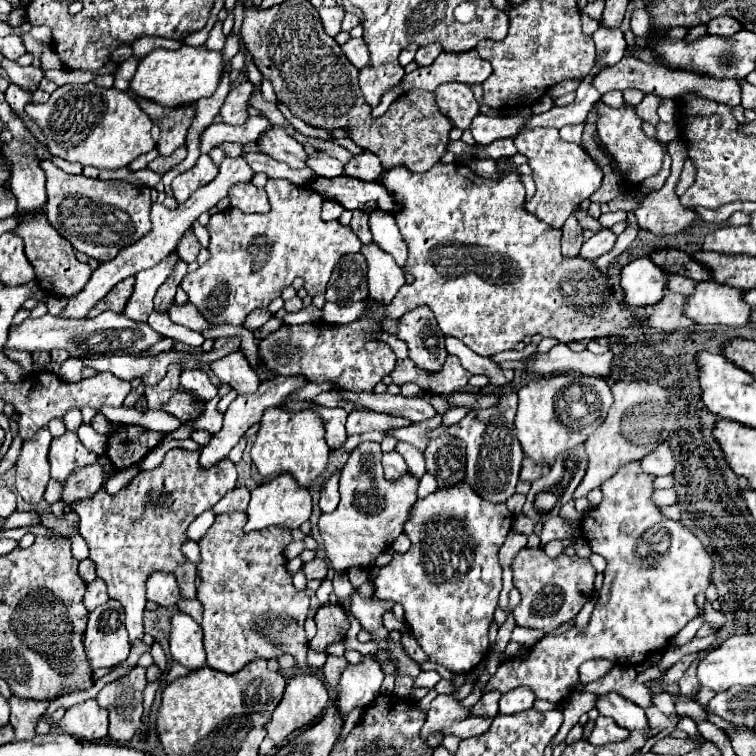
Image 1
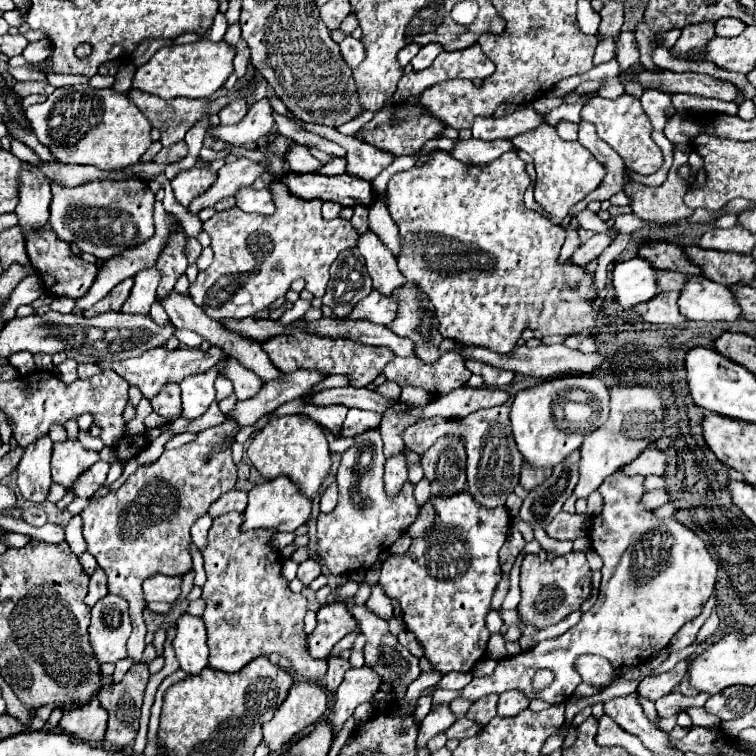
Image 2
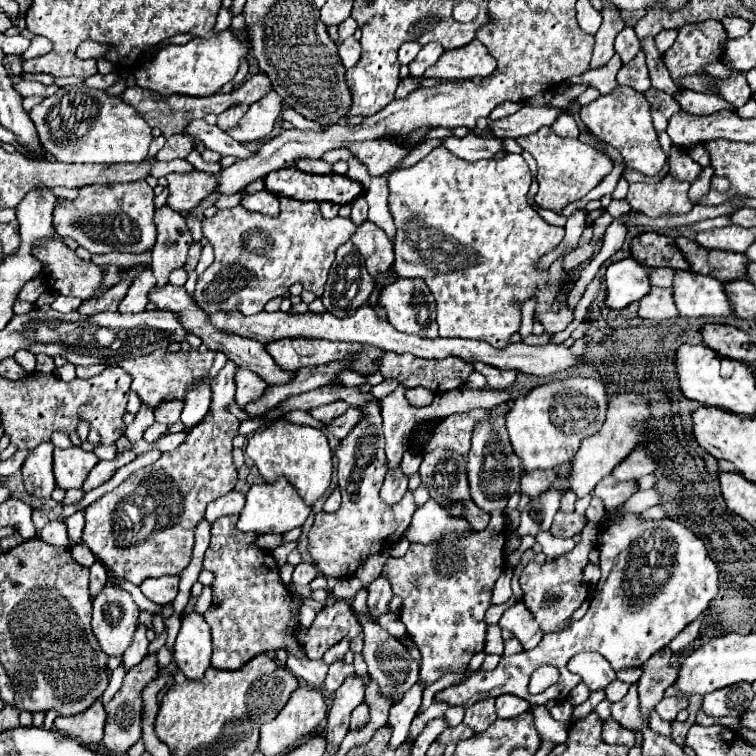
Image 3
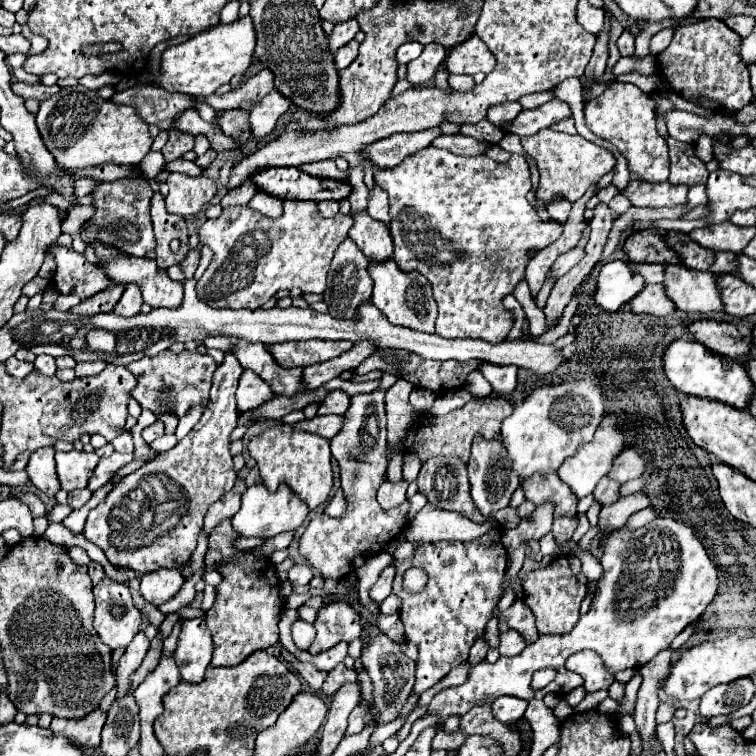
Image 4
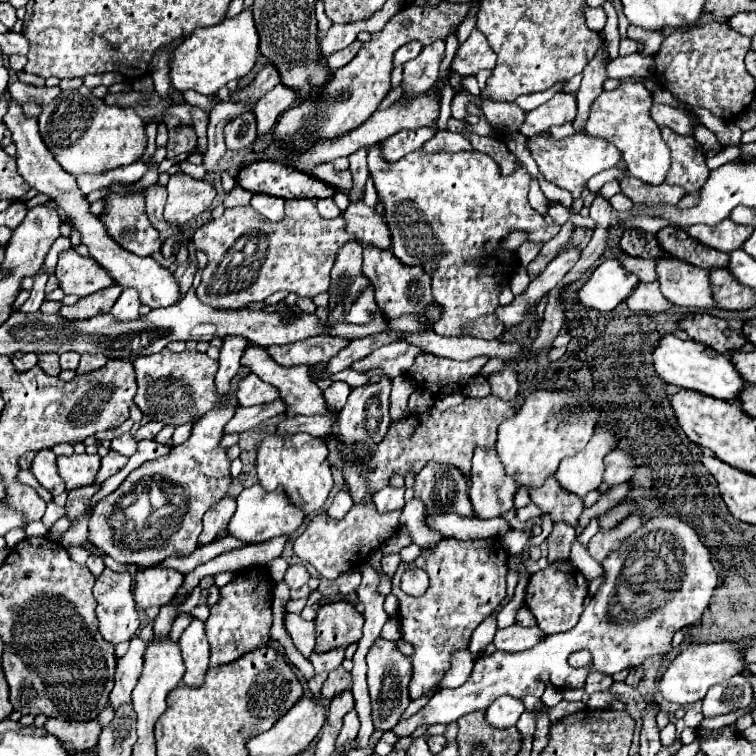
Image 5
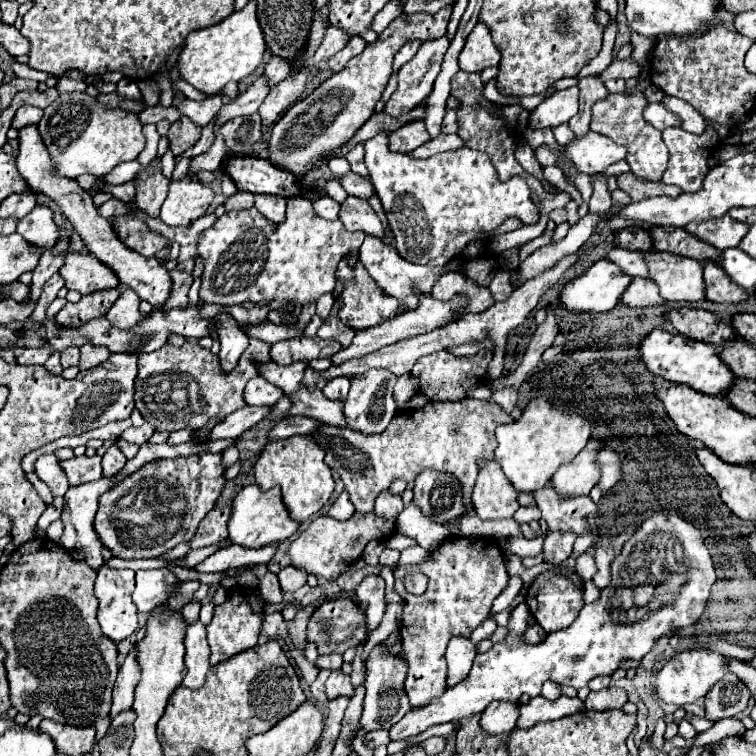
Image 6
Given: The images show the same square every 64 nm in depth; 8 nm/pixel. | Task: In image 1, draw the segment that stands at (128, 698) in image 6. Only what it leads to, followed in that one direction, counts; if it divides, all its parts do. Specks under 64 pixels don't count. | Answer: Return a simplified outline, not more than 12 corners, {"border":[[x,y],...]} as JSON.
{"border":[[172,448],[118,494],[72,504],[96,574],[144,636],[146,578],[236,484]]}

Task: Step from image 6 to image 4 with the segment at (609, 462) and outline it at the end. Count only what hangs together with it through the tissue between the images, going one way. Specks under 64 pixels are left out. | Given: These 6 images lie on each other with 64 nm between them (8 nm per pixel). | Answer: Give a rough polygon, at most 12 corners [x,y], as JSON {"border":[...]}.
{"border":[[636,450],[620,452],[608,478],[624,484],[640,478],[644,462]]}

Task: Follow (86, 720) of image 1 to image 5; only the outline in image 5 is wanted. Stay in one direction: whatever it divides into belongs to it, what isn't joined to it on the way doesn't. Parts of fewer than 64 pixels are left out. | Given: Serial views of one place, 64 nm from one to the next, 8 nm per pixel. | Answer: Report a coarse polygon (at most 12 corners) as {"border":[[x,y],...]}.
{"border":[[48,718],[44,728],[70,752],[94,748],[98,720]]}

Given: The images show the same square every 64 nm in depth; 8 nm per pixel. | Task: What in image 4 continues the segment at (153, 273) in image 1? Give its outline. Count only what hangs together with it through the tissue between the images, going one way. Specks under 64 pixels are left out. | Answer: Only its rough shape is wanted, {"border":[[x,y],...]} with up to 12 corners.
{"border":[[128,284],[114,312],[136,316],[142,306],[140,288]]}

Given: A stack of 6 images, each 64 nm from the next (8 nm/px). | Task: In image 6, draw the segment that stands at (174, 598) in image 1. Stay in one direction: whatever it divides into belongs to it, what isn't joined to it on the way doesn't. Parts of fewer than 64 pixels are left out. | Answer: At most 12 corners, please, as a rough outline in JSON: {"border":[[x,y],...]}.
{"border":[[168,568],[138,570],[132,594],[148,614],[166,600],[166,586],[178,580]]}

